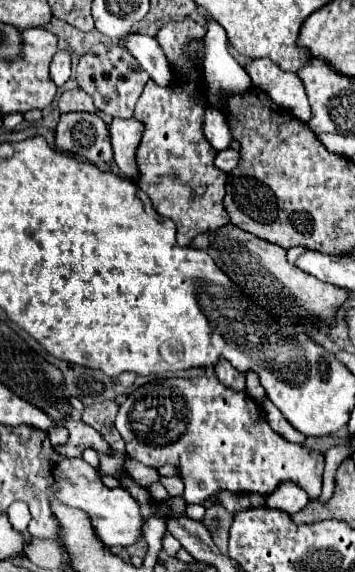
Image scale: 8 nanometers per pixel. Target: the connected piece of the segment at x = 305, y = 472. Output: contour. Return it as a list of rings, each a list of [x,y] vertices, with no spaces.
[[[201,376],[193,380],[159,378],[139,386],[121,404],[119,414],[115,418],[115,428],[125,440],[125,450],[129,458],[151,468],[159,468],[163,464],[173,464],[181,468],[181,478],[185,482],[185,500],[189,504],[203,504],[209,496],[217,494],[219,490],[231,490],[239,494],[271,494],[283,480],[293,480],[295,484],[299,484],[311,500],[321,496],[325,466],[325,462],[321,462],[323,456],[307,448],[301,448],[299,444],[293,444],[277,432],[273,432],[273,428],[267,424],[263,408],[257,402],[253,402],[253,398],[249,398],[247,392],[237,392],[229,390],[227,386],[221,386],[217,376]]]

